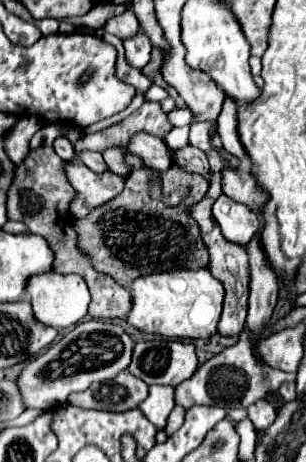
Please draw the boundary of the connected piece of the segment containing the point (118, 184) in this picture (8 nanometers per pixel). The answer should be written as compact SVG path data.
M65 163L65 175L67 181L73 185L77 197L71 201L69 213L73 217L85 217L91 209L107 203L123 189L123 179L115 173L93 173L85 165L77 163Z

